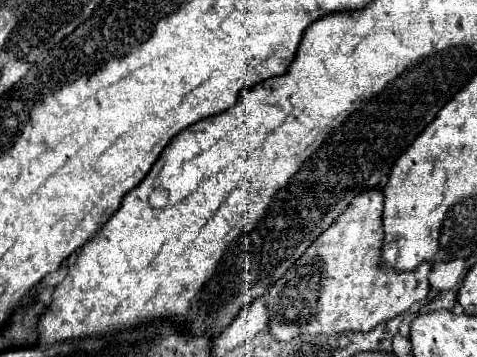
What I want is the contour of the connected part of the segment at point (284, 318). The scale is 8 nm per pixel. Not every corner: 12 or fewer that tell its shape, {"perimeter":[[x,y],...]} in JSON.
{"perimeter":[[358,193],[270,287],[278,341],[366,333],[430,291]]}

